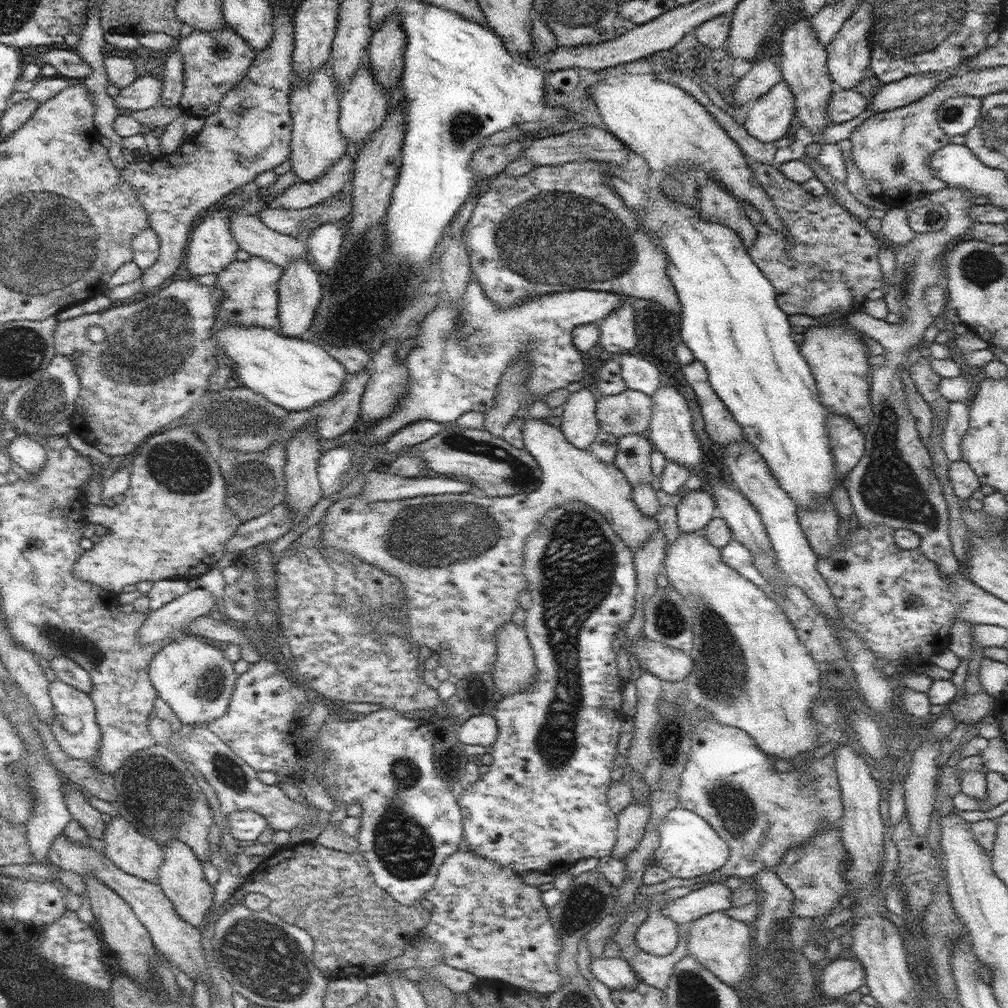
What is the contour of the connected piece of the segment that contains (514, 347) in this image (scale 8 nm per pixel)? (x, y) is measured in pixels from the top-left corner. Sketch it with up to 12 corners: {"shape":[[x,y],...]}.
{"shape":[[472,274],[419,324],[398,408],[357,436],[496,407],[525,354],[525,394],[582,380],[573,328],[618,293],[534,295],[507,309]]}

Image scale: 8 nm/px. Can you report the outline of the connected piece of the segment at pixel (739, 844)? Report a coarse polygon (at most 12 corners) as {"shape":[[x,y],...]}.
{"shape":[[694,725],[679,806],[748,881],[840,827],[834,754],[781,773],[741,728]]}

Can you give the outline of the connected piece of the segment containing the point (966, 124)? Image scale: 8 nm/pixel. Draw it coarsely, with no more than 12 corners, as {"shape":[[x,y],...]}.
{"shape":[[947,98],[936,112],[946,136],[966,135],[981,115],[981,99]]}

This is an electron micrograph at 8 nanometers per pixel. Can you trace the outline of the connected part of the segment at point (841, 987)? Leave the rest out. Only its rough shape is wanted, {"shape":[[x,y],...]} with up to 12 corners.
{"shape":[[843,958],[825,966],[819,992],[841,997],[865,984],[863,964]]}

